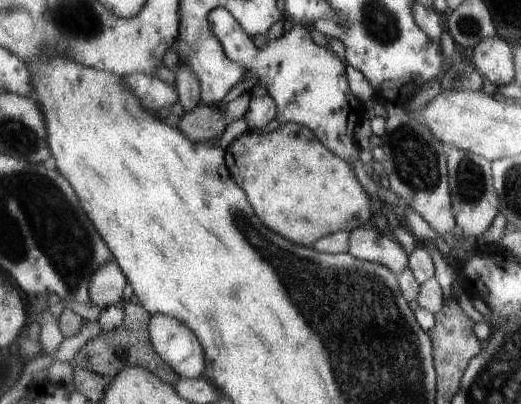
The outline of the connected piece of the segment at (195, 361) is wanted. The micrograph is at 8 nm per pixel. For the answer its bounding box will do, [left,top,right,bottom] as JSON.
[151,315,206,378]

